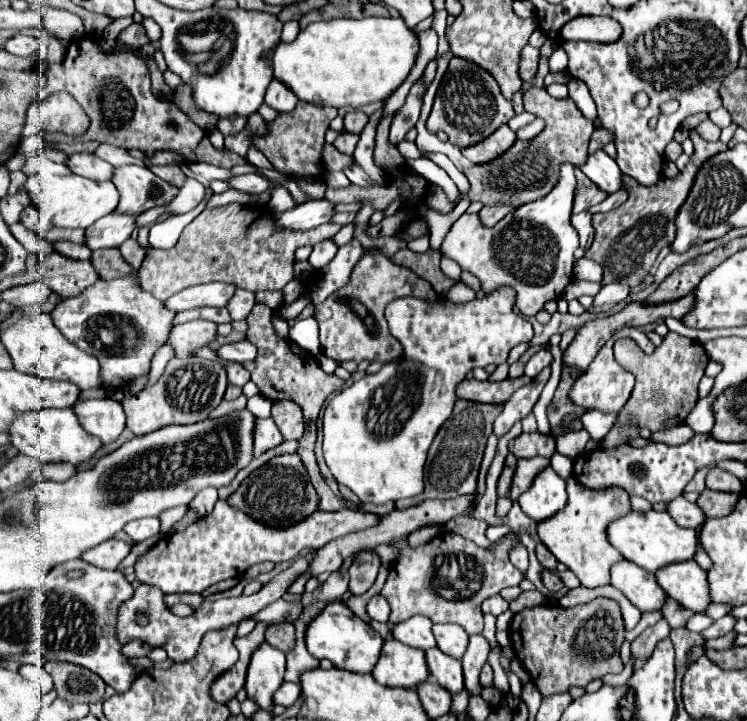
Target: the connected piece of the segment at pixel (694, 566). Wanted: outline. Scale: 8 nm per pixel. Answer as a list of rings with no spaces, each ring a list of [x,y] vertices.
[[[692,559],[688,563],[672,563],[672,567],[660,567],[656,581],[668,597],[694,613],[702,613],[710,605],[706,571]]]

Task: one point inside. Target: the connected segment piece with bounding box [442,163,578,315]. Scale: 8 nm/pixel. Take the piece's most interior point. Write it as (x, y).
(531, 250)

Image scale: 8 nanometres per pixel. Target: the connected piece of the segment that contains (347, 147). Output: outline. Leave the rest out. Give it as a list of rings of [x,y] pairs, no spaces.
[[[344,133],[344,135],[340,135],[340,137],[334,141],[334,146],[338,149],[338,151],[342,151],[342,153],[350,155],[350,153],[354,151],[356,143],[358,143],[358,135],[350,135],[350,133]]]

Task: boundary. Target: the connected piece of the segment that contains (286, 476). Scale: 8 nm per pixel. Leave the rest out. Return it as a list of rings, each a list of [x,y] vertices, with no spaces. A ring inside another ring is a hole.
[[[294,453],[278,455],[278,457],[270,459],[266,465],[262,465],[260,469],[252,471],[240,483],[238,491],[234,491],[228,497],[228,503],[232,507],[252,515],[254,519],[260,519],[260,521],[276,525],[276,527],[292,525],[296,521],[306,519],[310,513],[318,511],[318,495],[308,479],[308,473],[304,471],[300,457]]]

